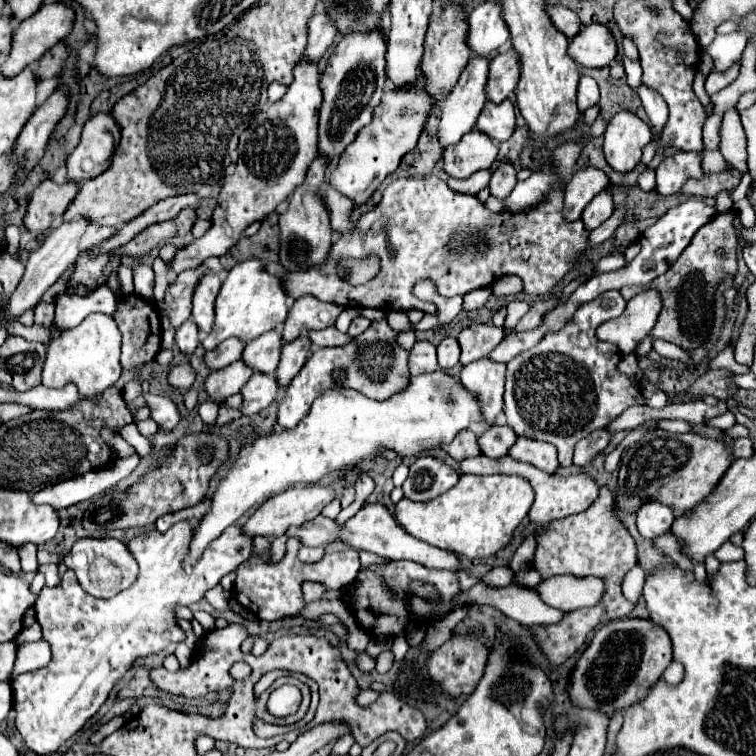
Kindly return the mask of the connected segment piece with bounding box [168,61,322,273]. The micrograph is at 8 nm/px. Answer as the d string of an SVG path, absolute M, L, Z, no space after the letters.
M298 61L294 67L294 81L288 85L286 95L266 111L258 113L250 127L240 135L240 157L236 161L236 171L224 181L218 207L214 209L212 227L202 237L176 251L168 263L174 273L196 269L204 263L204 259L224 255L252 221L262 221L266 215L270 215L276 205L304 181L308 165L314 161L314 157L318 157L316 129L318 109L322 103L322 91L318 83L318 67L310 65L308 61Z

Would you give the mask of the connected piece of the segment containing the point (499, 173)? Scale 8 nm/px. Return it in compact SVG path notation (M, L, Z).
M504 163L500 169L494 171L494 177L490 179L490 195L494 195L496 199L504 201L510 191L516 185L516 169L510 163Z

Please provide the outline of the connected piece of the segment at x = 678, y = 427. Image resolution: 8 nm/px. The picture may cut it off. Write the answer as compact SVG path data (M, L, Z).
M658 420L656 421L658 427L665 431L672 433L688 433L691 432L691 425L682 420Z

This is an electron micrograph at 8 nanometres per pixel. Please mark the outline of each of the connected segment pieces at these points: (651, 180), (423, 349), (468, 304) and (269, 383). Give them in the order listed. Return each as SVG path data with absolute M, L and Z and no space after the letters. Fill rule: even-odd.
M646 167L638 177L638 185L644 192L651 192L655 189L656 174L655 169Z
M416 341L410 351L410 373L422 375L430 373L432 369L438 369L436 361L436 347L430 341Z
M486 285L486 287L480 287L480 289L474 289L470 293L464 295L464 309L466 311L474 311L474 309L480 309L488 297L492 295L492 285Z
M254 373L248 383L240 389L242 395L242 415L254 415L268 407L276 397L280 389L274 377L266 377L264 373ZM246 403L248 403L248 413L246 413Z

